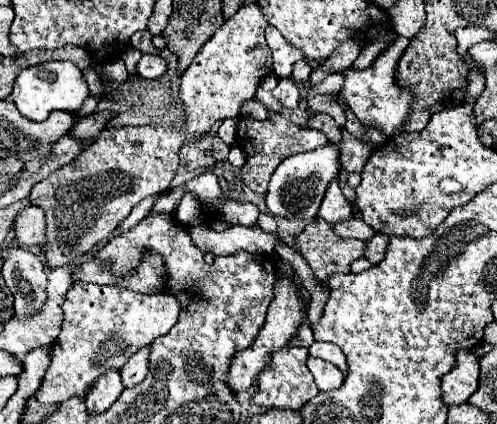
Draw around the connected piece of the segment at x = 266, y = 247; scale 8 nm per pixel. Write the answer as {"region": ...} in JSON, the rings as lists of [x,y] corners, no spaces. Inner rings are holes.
{"region":[[[205,225],[191,227],[191,239],[199,249],[215,255],[235,255],[239,251],[249,253],[273,253],[277,239],[255,227],[229,227],[225,231],[215,231]]]}

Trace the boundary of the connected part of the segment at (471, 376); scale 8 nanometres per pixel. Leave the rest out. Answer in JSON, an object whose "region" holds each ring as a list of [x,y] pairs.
{"region":[[[455,351],[455,365],[441,377],[443,401],[447,407],[465,403],[479,385],[479,359],[473,351]]]}

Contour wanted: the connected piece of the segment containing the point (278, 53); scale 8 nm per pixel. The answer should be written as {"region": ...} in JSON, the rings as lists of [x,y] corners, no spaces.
{"region":[[[267,27],[267,45],[273,53],[273,73],[277,77],[291,77],[291,67],[295,61],[303,59],[303,53],[291,45],[287,45],[287,41],[283,39],[283,35],[275,29],[275,27]]]}

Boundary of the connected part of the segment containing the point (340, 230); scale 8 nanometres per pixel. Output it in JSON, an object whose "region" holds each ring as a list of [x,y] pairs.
{"region":[[[351,217],[351,219],[343,221],[343,223],[333,225],[333,231],[339,237],[345,237],[345,239],[351,237],[351,239],[363,239],[363,241],[367,241],[367,239],[371,239],[375,235],[375,229],[363,225],[363,221],[361,219],[355,219],[355,217]]]}

